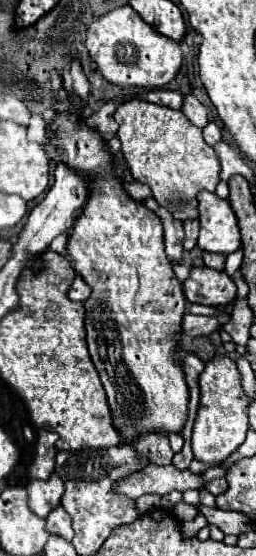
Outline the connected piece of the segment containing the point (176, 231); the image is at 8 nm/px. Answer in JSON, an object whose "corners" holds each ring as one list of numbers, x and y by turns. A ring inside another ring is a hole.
{"corners":[[148,196,144,202,142,202,148,210,152,210,160,222,162,222,162,228,164,228,164,244,166,244,166,254,172,262,180,262,182,260,182,254,184,254,184,248,182,248,182,240,184,240,184,230,182,230,182,222,180,220,174,220,172,214,158,206,156,200,152,196]]}

